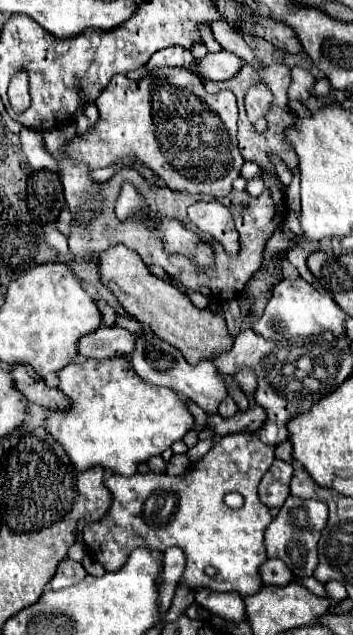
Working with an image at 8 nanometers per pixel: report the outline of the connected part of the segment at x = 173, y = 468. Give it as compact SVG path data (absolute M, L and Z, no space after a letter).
M181 454L181 456L173 456L173 458L167 462L167 470L165 470L165 474L183 474L189 466L191 466L191 460L189 460L185 454Z

